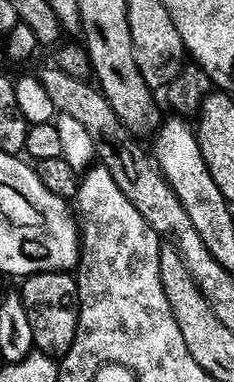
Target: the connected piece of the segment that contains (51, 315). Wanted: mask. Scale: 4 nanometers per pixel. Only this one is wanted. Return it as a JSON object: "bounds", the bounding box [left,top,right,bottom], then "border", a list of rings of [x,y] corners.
{"bounds":[21,272,78,358],"border":[[[49,272],[25,277],[21,281],[22,305],[32,326],[34,347],[43,356],[61,358],[72,350],[78,330],[78,281],[73,275]]]}

